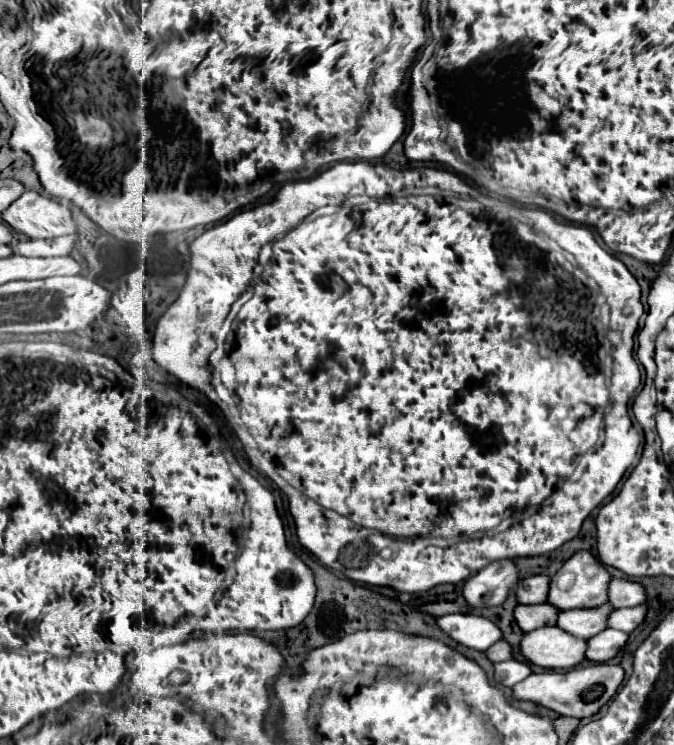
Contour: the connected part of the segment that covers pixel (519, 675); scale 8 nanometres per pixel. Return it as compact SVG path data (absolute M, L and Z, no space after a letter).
M517 659L495 663L495 679L499 683L503 683L505 687L513 687L515 683L523 681L531 673L533 673L531 665L529 663L523 663L523 661L517 661Z

